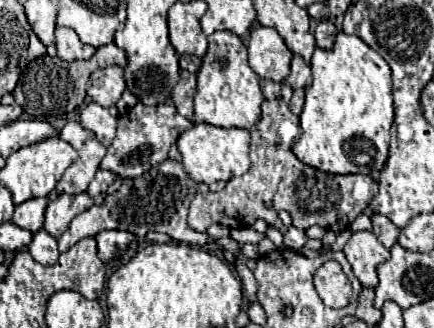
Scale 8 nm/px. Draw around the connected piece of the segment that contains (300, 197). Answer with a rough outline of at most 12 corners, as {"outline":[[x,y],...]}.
{"outline":[[263,101],[251,167],[220,192],[197,193],[189,227],[265,219],[285,233],[347,229],[379,185],[333,175],[291,151],[299,117]]}

